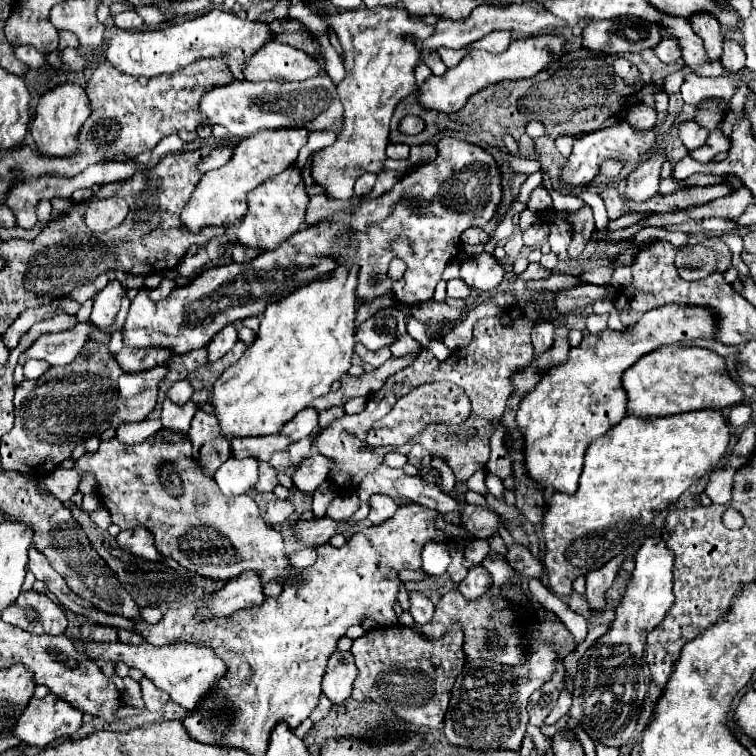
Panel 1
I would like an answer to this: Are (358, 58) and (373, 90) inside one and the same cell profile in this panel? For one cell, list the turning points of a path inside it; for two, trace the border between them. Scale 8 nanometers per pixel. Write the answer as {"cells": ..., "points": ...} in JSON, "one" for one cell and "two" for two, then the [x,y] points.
{"cells":"one","points":[[368,80]]}

